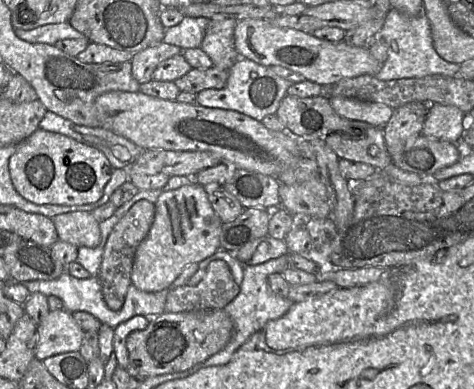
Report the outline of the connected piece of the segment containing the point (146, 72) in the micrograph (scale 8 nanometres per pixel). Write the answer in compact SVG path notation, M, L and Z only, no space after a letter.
M165 42L133 54L131 59L132 76L140 83L153 80L153 72L163 61L182 55L183 49Z

